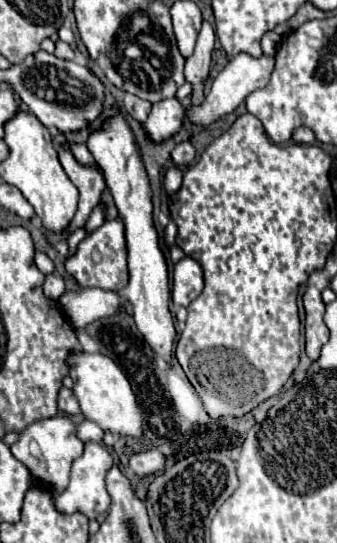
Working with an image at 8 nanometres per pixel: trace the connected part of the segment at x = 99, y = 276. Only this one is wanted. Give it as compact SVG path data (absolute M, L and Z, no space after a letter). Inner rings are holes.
M121 217L105 221L87 239L83 239L75 253L65 261L69 275L77 279L81 287L99 287L107 291L121 291L127 285L127 249L125 249L125 227Z

